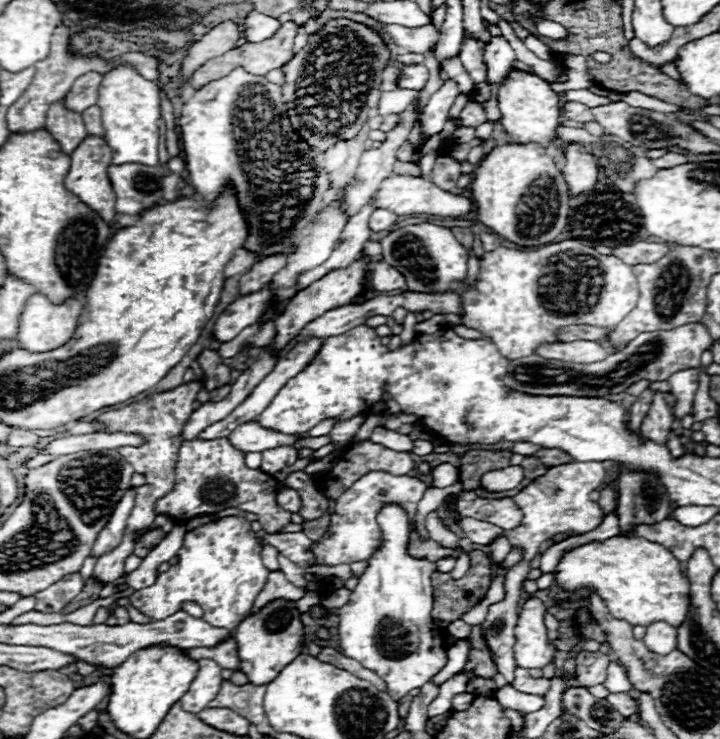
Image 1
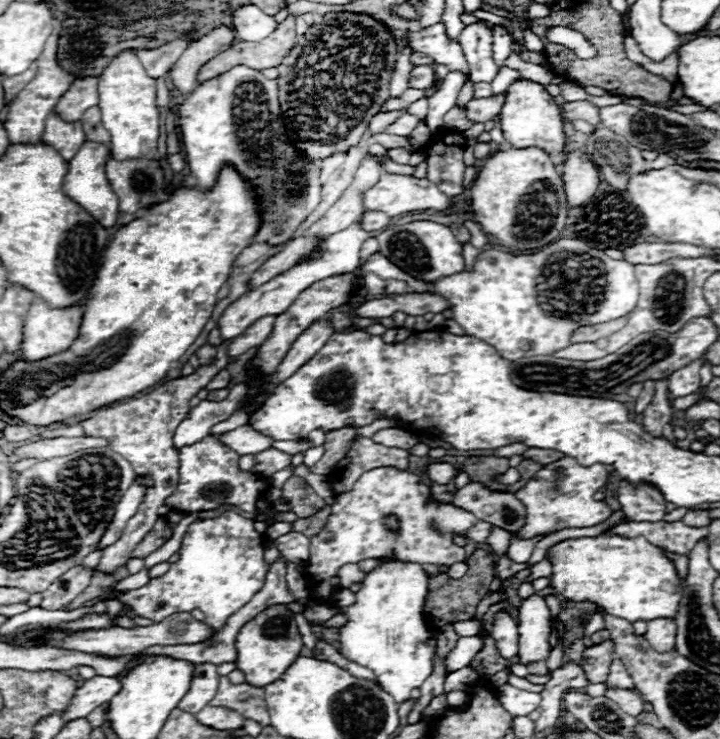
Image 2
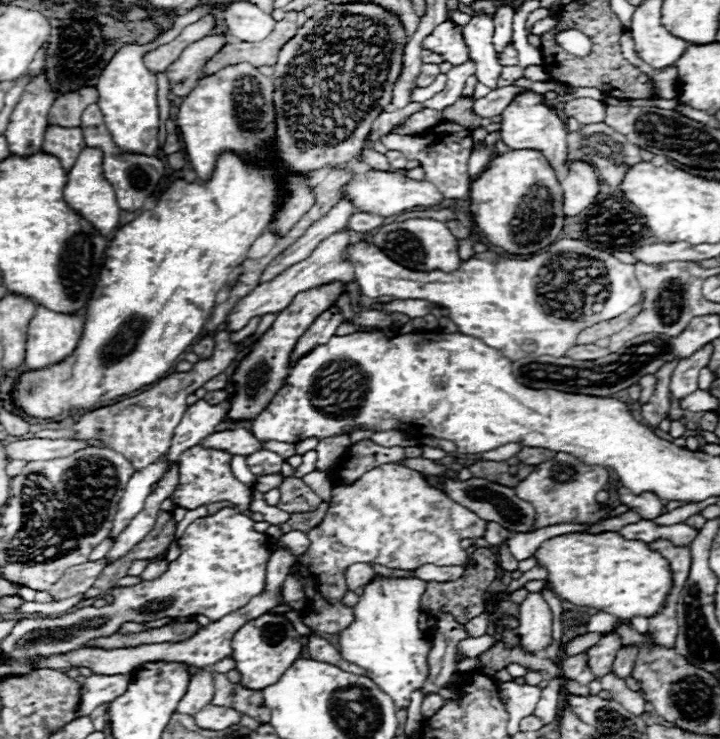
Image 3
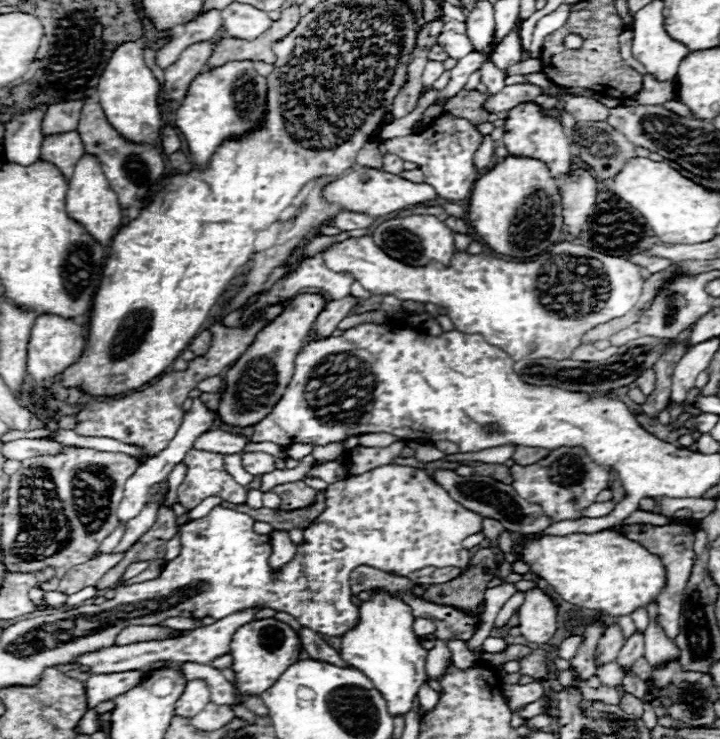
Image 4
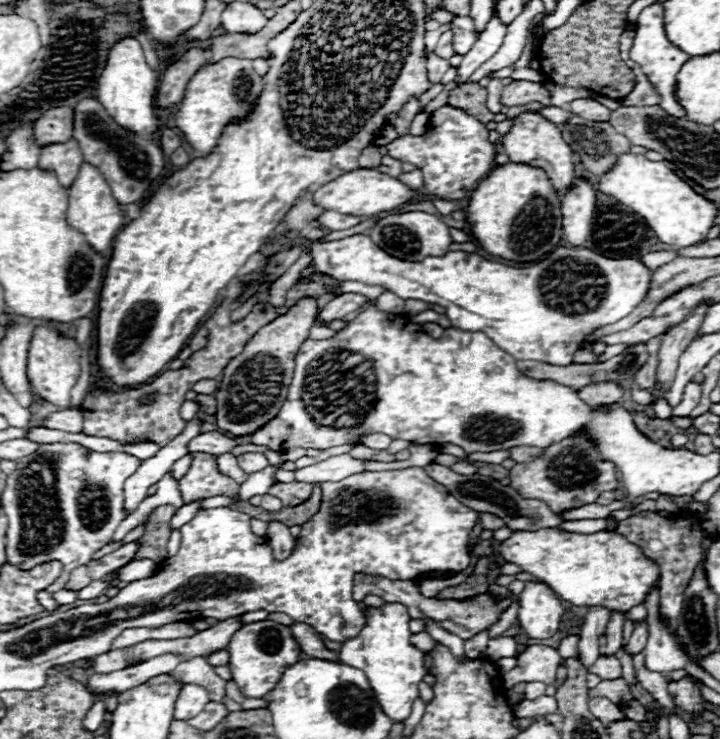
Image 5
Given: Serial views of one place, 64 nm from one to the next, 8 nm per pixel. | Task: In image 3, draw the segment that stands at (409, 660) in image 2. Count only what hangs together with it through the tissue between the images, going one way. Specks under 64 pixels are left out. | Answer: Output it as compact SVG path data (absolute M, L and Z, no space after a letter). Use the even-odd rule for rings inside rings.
M376 574L374 580L370 580L364 586L364 594L360 596L358 604L352 608L354 610L354 620L346 630L340 632L340 654L344 660L358 664L370 672L370 678L386 692L388 696L394 698L394 704L398 708L410 704L410 694L414 690L420 690L424 680L428 678L428 652L432 648L432 640L420 630L418 618L420 618L420 598L426 590L426 582L414 576L406 578L388 578Z

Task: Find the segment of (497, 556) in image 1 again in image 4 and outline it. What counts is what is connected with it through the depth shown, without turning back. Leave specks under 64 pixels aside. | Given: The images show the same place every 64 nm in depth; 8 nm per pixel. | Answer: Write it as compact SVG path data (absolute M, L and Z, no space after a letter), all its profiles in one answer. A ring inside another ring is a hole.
M484 518L484 522L482 522L482 532L484 532L484 536L486 536L490 542L496 542L498 536L504 532L504 528L502 528L502 524L498 524L498 520L486 520L486 518Z

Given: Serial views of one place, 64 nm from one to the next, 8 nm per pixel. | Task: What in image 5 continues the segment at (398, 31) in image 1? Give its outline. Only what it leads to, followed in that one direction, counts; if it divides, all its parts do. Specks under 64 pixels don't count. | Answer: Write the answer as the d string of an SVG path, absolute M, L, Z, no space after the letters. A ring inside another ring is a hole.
M454 16L454 20L448 24L448 28L452 30L452 48L454 48L454 52L460 54L460 56L470 52L470 48L476 42L472 20L468 16L462 16L462 18Z

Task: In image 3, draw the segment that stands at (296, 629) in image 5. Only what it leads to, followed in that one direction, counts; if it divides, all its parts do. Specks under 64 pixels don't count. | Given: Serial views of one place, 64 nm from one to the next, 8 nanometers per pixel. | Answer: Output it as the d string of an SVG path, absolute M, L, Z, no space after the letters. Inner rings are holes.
M312 634L312 636L310 636L310 640L306 642L306 646L308 646L310 658L314 658L314 660L322 660L322 662L336 664L338 668L342 668L342 670L346 670L346 672L352 672L352 674L368 676L368 672L366 672L364 668L358 668L356 664L350 664L350 662L342 660L340 652L338 652L330 642L328 642L328 640L324 640L324 638L320 638L320 636L316 636L316 634Z

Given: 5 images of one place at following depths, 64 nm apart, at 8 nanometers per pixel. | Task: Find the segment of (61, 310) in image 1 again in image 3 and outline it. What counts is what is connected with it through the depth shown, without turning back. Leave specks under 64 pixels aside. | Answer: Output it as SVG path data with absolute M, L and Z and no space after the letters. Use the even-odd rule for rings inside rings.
M36 306L36 312L28 324L28 334L26 334L26 354L24 354L26 368L44 368L46 364L64 360L76 348L82 336L82 328L84 328L84 318L80 314L62 314L62 312L52 312L44 306Z

